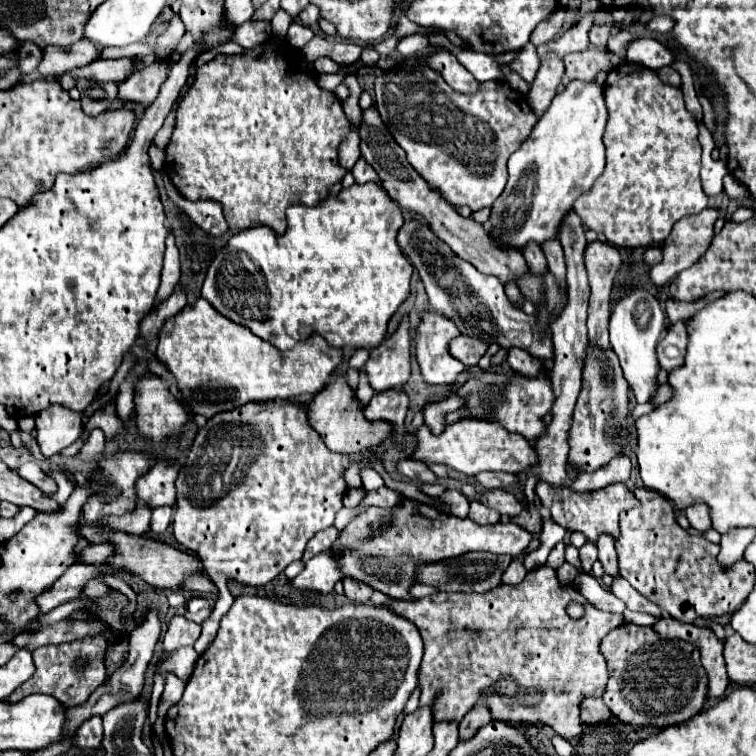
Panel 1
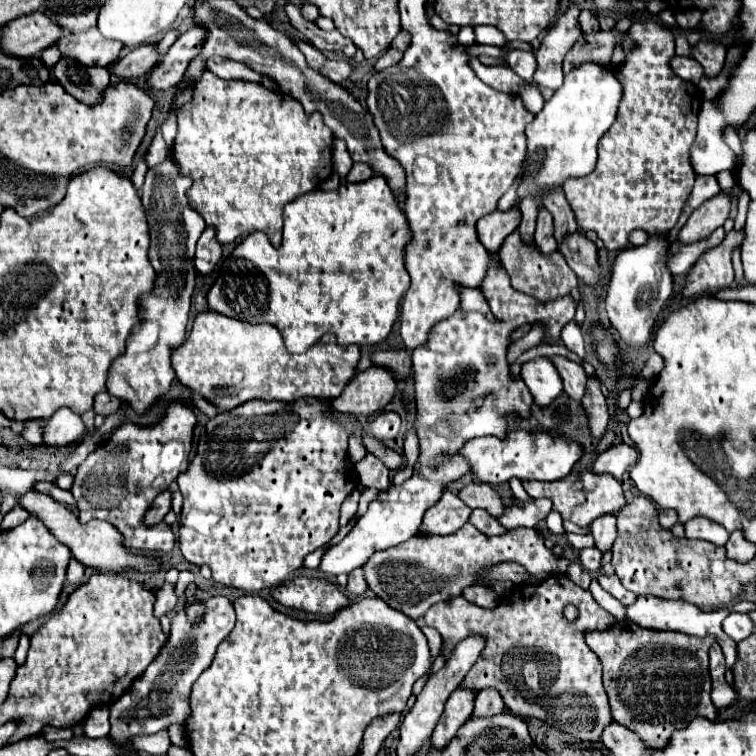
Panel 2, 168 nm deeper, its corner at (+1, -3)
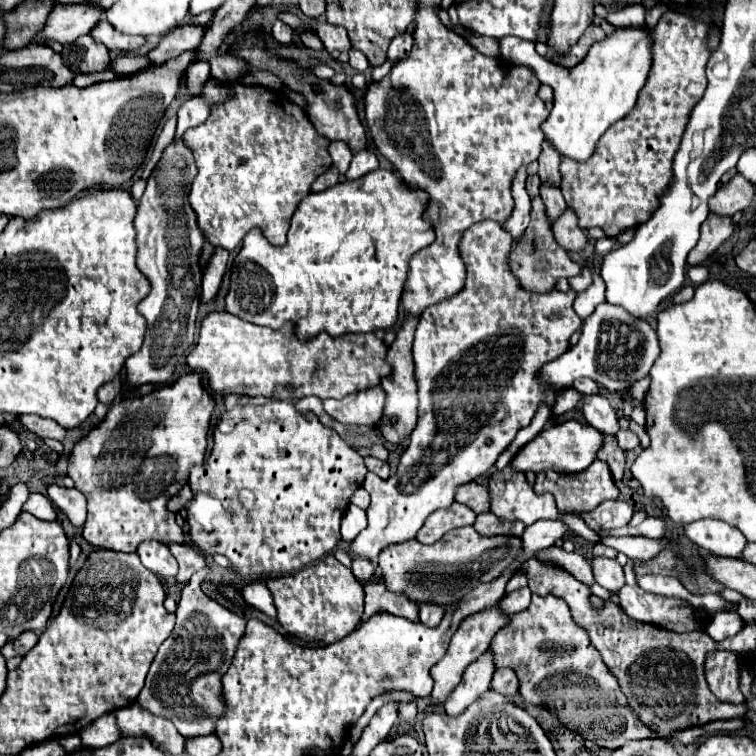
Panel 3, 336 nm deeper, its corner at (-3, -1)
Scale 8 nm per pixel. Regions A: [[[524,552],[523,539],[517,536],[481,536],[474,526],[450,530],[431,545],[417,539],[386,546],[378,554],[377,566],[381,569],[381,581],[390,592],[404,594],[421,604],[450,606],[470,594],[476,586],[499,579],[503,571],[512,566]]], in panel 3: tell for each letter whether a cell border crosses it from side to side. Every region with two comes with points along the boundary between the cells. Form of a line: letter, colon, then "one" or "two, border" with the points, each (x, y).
A: one

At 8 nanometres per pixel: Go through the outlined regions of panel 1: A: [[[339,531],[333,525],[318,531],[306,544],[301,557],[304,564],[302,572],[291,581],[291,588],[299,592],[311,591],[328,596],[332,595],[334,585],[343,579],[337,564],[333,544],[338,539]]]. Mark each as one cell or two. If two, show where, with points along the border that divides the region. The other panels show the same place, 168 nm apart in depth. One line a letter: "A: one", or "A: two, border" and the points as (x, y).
A: two, border (331, 549), (323, 549), (304, 562)

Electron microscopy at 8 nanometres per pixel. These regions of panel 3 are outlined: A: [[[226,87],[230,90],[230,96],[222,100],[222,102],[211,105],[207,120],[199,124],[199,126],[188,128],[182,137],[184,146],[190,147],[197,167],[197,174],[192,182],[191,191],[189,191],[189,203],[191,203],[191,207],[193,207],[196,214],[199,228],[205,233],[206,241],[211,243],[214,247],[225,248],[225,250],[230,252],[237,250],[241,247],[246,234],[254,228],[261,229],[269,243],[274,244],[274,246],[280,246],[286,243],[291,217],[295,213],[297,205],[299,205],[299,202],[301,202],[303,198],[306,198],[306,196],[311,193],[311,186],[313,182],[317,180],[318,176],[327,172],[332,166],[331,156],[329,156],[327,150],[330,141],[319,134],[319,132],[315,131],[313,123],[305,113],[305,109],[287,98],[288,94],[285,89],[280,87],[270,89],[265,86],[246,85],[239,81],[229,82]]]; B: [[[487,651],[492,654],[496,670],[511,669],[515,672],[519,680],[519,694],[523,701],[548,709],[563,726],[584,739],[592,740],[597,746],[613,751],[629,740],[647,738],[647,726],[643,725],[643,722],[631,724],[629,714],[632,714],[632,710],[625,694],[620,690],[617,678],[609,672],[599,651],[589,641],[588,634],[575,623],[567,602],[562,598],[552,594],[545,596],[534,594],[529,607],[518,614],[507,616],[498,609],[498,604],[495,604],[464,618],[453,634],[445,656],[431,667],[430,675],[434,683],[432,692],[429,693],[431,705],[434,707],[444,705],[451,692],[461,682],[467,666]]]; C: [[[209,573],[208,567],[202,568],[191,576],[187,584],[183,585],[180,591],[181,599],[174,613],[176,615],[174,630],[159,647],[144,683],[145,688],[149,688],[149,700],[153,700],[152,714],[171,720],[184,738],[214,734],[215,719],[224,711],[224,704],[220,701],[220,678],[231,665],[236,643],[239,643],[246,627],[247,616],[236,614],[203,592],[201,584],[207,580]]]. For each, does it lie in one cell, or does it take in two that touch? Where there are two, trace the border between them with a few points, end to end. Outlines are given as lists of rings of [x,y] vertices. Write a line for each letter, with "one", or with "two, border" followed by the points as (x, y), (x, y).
A: one
B: two, border (508, 616), (507, 623), (490, 640), (488, 650)
C: one

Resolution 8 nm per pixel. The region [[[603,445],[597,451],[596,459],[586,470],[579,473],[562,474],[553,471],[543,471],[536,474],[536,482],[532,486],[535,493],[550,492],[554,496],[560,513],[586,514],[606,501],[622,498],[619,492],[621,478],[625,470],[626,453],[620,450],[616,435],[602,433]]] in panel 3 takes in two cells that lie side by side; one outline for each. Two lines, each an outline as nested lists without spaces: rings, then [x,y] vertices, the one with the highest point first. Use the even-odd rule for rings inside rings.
[[[602,433],[603,445],[597,451],[596,459],[607,462],[611,474],[620,484],[625,470],[626,453],[620,450],[616,435]]]
[[[595,459],[586,470],[579,473],[562,474],[553,471],[543,471],[536,474],[536,482],[532,486],[535,493],[550,492],[554,496],[560,513],[586,514],[591,513],[597,506],[606,501],[615,501],[622,498],[620,484],[611,474],[607,462]]]

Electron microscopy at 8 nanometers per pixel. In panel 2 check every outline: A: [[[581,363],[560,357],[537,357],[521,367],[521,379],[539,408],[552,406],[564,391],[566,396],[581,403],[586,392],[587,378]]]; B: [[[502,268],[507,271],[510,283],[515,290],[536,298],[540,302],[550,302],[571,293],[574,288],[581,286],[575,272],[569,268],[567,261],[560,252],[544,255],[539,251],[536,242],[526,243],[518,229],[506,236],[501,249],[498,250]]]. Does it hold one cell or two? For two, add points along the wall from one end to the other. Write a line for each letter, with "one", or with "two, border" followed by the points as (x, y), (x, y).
A: two, border (551, 358), (558, 371), (564, 390)
B: one

